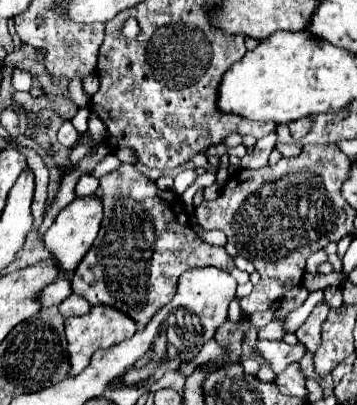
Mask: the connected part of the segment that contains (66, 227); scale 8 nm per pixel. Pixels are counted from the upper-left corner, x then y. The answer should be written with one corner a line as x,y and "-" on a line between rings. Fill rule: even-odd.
97,195
77,197
65,209
61,209
61,213
55,217
53,225
45,233
45,245
63,271
73,271
77,263
85,257
85,253
89,251
99,233
101,221
103,221
103,201

